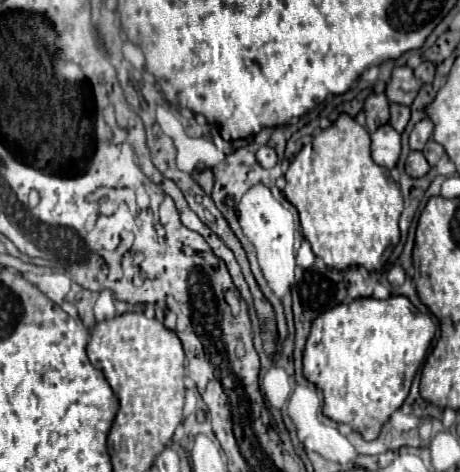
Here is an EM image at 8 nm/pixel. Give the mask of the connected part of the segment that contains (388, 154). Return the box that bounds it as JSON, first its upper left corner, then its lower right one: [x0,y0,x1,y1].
[371,124,401,168]

